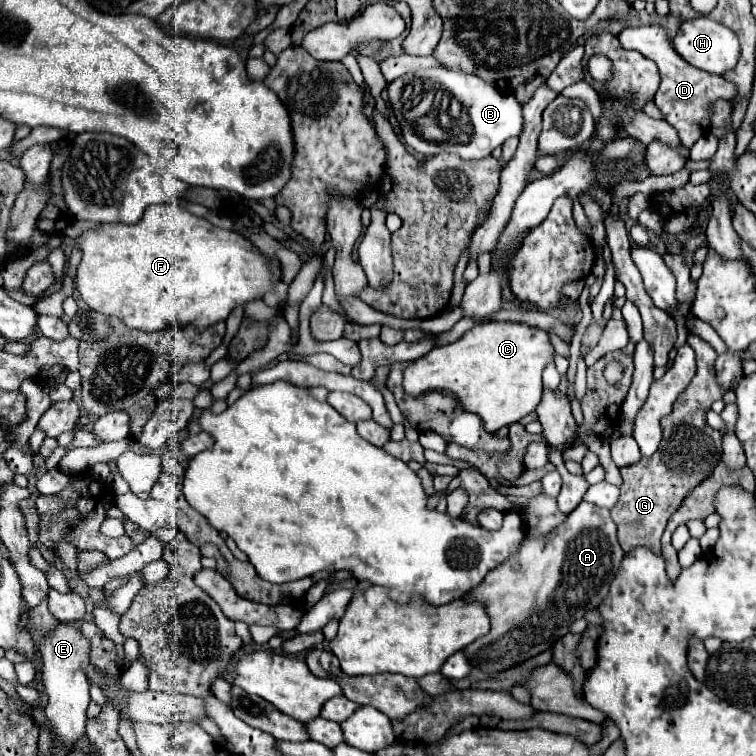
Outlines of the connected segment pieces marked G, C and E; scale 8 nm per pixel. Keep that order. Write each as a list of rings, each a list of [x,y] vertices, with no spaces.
[[[689,335],[687,343],[697,355],[697,375],[691,385],[679,395],[671,415],[661,419],[663,439],[659,449],[651,457],[641,457],[637,463],[621,467],[621,497],[611,509],[611,519],[617,525],[617,537],[625,553],[635,547],[647,547],[653,553],[661,553],[661,535],[667,519],[679,509],[679,503],[687,493],[711,475],[713,467],[721,459],[721,433],[707,425],[707,411],[715,401],[725,395],[725,389],[715,381],[715,349],[701,337]]]
[[[491,321],[475,325],[471,331],[467,331],[459,341],[437,347],[429,351],[425,357],[417,359],[411,367],[405,369],[403,387],[409,395],[419,397],[421,393],[429,389],[441,389],[445,393],[453,393],[459,401],[459,405],[465,411],[477,413],[483,419],[483,425],[487,431],[499,431],[501,427],[507,427],[511,423],[517,423],[527,413],[535,411],[535,407],[541,401],[541,375],[543,369],[555,361],[555,349],[551,345],[551,337],[547,331],[531,329],[525,323],[511,323],[511,321]]]
[[[57,623],[47,635],[41,637],[39,649],[43,655],[45,693],[49,695],[45,713],[53,733],[61,741],[61,747],[69,751],[69,743],[75,743],[85,733],[85,711],[91,701],[89,679],[87,675],[83,675],[83,663],[89,663],[89,639],[81,635],[79,627],[73,627],[69,623]]]

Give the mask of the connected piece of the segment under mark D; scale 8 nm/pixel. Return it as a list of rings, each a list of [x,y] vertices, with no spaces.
[[[661,25],[627,27],[621,31],[619,39],[625,49],[635,49],[635,51],[643,53],[647,59],[657,63],[659,73],[661,73],[661,85],[655,93],[655,105],[659,107],[663,119],[675,127],[683,147],[691,149],[701,135],[709,133],[709,123],[711,123],[715,101],[735,99],[735,85],[727,83],[727,79],[723,79],[719,75],[705,73],[705,71],[689,65],[679,53],[673,51],[673,45],[667,39],[667,33]]]

